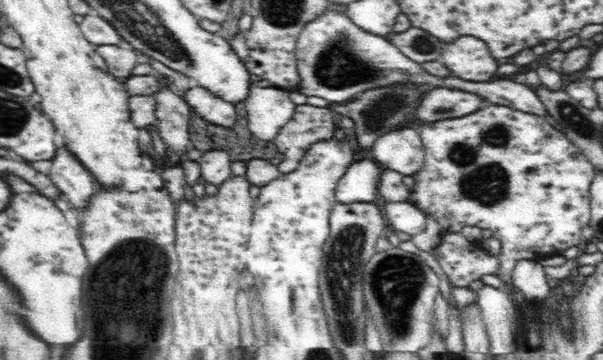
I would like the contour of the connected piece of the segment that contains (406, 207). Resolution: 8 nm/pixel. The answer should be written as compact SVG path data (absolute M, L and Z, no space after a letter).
M388 201L380 203L384 209L385 220L394 232L402 232L411 236L422 234L427 227L426 213L410 201Z

